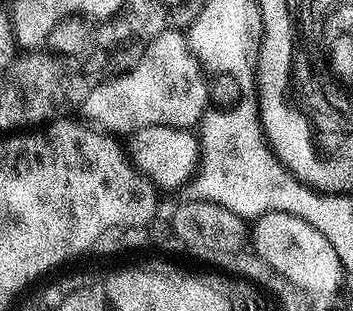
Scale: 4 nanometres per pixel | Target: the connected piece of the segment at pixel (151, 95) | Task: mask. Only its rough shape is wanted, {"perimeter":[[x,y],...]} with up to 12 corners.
{"perimeter":[[183,30],[159,33],[105,78],[83,118],[127,137],[192,129],[208,83]]}

